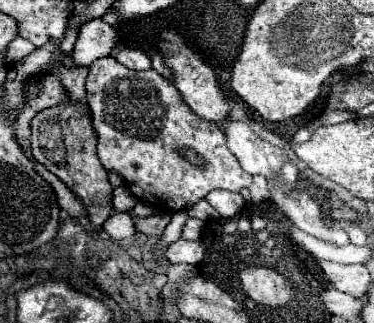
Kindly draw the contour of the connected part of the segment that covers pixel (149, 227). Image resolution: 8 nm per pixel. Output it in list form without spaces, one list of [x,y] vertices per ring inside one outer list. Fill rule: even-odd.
[[[130,211],[134,223],[136,223],[136,231],[138,233],[144,233],[144,235],[162,235],[164,227],[170,223],[170,213],[158,213],[158,215],[152,215],[152,217],[138,217]]]

